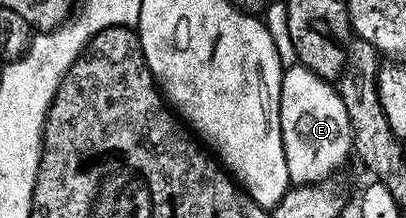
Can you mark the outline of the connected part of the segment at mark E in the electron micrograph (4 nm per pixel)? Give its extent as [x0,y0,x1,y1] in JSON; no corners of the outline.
[281,66,352,183]

